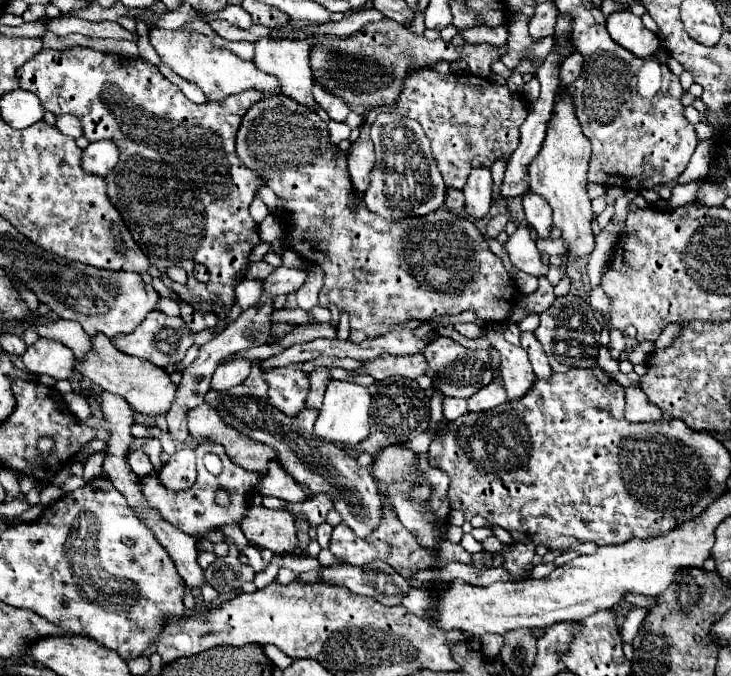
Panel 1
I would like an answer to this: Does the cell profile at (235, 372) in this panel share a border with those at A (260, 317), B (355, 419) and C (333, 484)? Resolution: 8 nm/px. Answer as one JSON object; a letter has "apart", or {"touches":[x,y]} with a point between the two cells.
{"A":{"touches":[213,373]},"B":"apart","C":{"touches":[232,388]}}

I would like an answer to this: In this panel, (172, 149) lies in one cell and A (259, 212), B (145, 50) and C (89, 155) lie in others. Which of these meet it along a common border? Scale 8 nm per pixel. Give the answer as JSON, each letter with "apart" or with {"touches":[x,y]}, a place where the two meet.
{"A":{"touches":[249,211]},"B":{"touches":[148,61]},"C":{"touches":[116,147]}}

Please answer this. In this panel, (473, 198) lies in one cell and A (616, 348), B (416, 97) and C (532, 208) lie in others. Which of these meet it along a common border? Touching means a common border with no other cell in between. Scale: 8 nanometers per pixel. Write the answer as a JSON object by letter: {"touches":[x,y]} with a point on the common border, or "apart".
{"A":"apart","B":{"touches":[471,171]},"C":"apart"}

